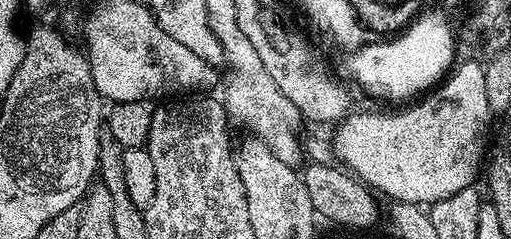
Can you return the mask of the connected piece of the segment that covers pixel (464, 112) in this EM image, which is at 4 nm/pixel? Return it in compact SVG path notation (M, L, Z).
M480 62L461 63L459 70L455 69L441 85L431 89L421 100L405 108L395 109L398 110L395 114L347 114L337 123L335 130L338 131L332 137L333 157L371 191L379 195L387 194L388 199L395 202L433 204L448 196L456 196L456 192L475 185L478 161L481 158L483 161L488 150L486 129L492 118L488 96L484 93L482 67L483 63Z

